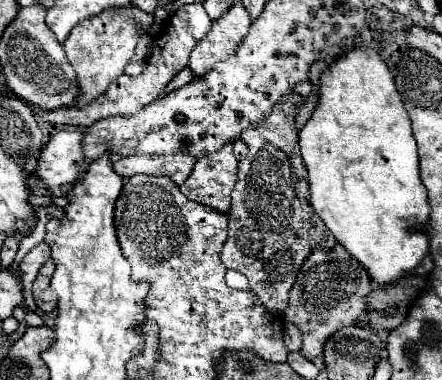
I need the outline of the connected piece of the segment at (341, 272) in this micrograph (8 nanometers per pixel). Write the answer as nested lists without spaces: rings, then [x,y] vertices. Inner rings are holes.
[[[341,244],[333,250],[313,250],[297,274],[297,280],[289,292],[289,306],[283,312],[283,318],[293,322],[303,334],[299,352],[311,362],[323,362],[325,340],[329,340],[337,328],[357,326],[357,320],[367,310],[367,296],[371,290],[371,280],[365,268],[351,254],[347,254]]]

